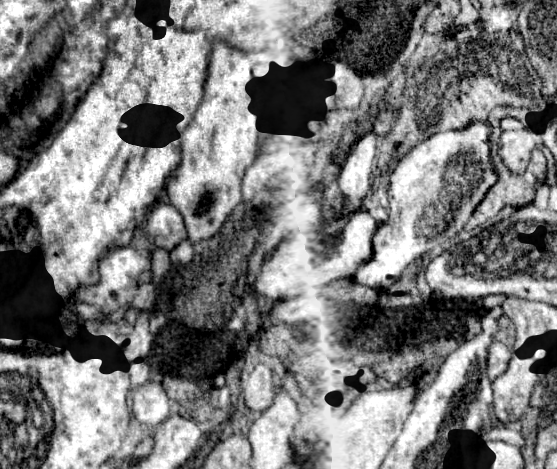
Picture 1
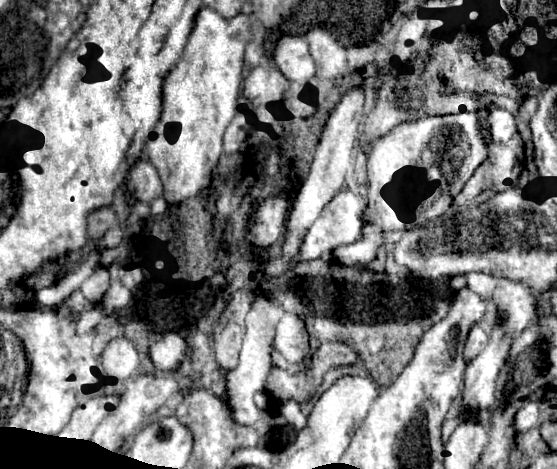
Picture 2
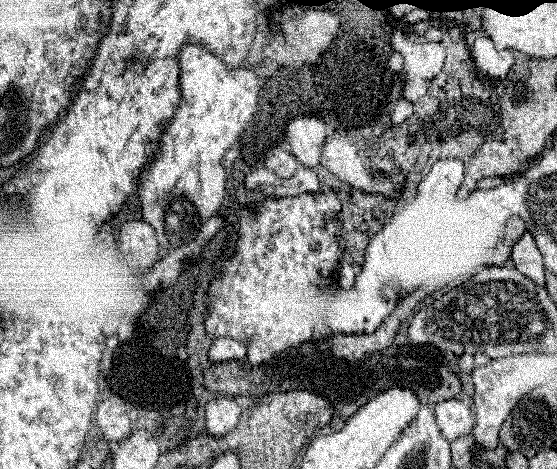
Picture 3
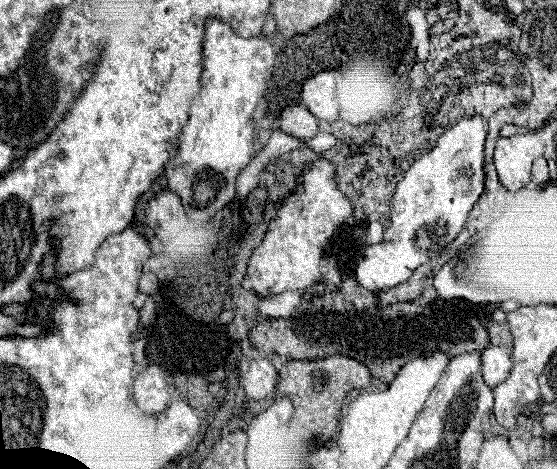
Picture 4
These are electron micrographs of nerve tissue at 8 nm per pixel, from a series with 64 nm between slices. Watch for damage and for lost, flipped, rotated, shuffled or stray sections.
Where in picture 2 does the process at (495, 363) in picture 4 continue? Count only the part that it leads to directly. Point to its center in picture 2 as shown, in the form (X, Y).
(477, 341)

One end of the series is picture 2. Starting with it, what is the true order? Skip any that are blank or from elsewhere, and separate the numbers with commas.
2, 1, 4, 3

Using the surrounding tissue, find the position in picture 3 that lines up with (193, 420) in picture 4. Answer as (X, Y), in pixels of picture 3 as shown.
(151, 454)

